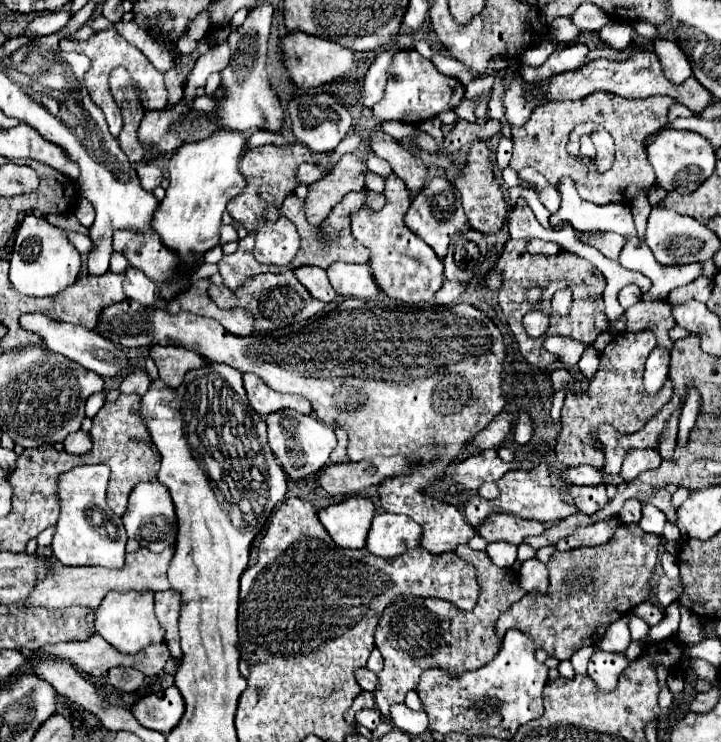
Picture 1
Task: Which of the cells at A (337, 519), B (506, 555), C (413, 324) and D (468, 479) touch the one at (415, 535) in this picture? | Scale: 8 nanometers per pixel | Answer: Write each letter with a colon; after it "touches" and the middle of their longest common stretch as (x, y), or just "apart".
A: touches (369, 530)
B: apart
C: touches (410, 518)
D: apart

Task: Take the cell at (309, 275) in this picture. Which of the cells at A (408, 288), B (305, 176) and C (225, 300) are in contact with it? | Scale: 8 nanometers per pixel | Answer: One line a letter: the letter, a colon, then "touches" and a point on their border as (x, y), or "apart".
A: apart
B: apart
C: touches (308, 289)

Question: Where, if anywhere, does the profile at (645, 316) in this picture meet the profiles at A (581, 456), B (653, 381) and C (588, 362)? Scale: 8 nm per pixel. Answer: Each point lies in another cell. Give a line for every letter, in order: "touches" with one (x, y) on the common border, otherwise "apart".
A: touches (644, 331)
B: touches (663, 348)
C: apart

